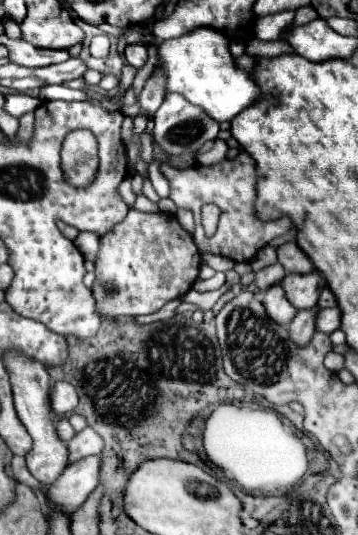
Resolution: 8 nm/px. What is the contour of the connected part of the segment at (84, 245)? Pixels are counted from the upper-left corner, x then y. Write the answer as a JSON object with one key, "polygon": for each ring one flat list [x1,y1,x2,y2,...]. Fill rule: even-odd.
{"polygon":[[80,232,78,238,74,240,76,248,82,252,82,256,90,262,96,262,96,256,98,256,98,250,100,250,100,238,92,232]]}

